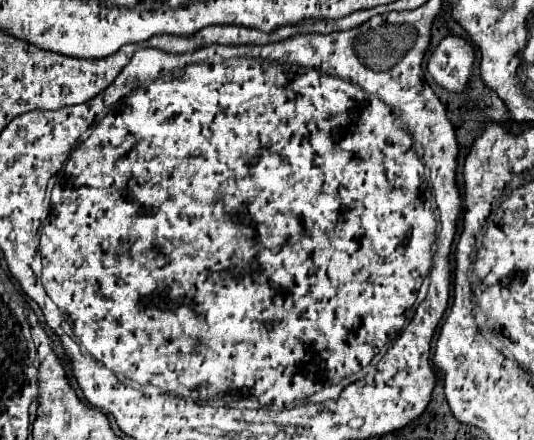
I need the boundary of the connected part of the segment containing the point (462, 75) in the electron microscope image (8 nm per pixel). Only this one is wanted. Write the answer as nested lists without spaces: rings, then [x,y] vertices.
[[[448,35],[430,53],[426,69],[432,79],[448,91],[460,93],[466,89],[474,65],[474,47],[462,39]]]

